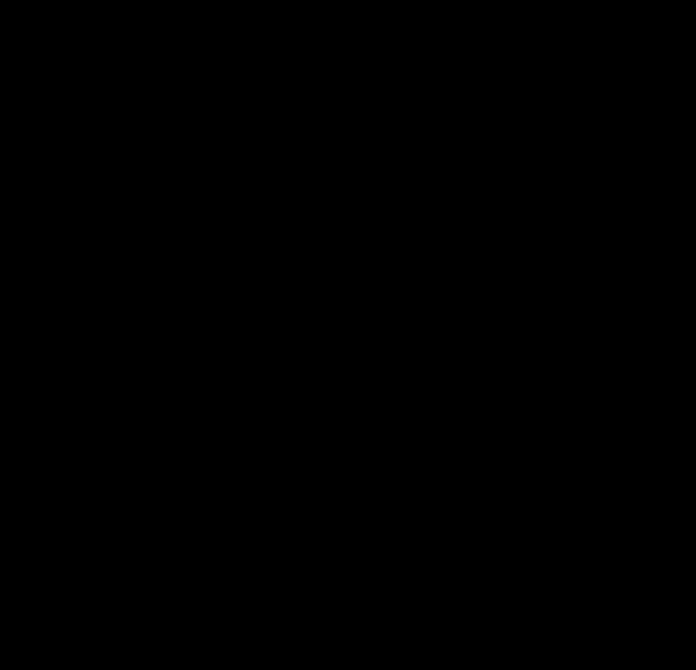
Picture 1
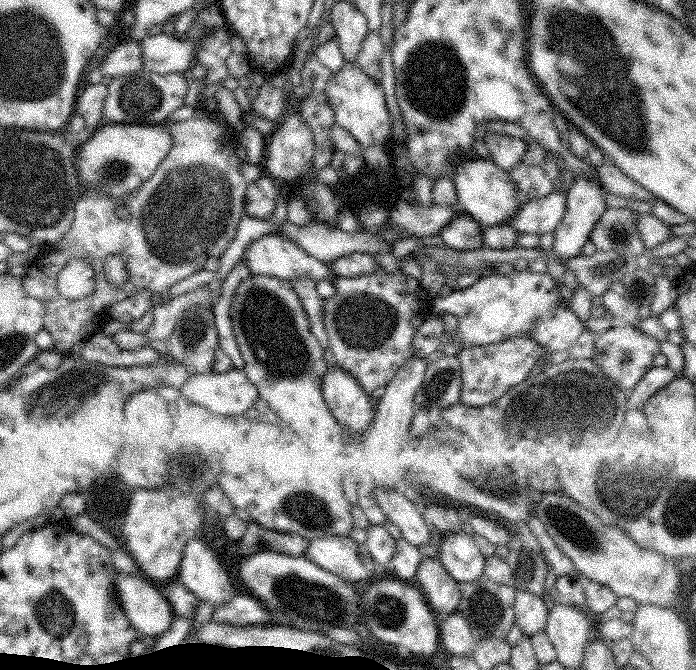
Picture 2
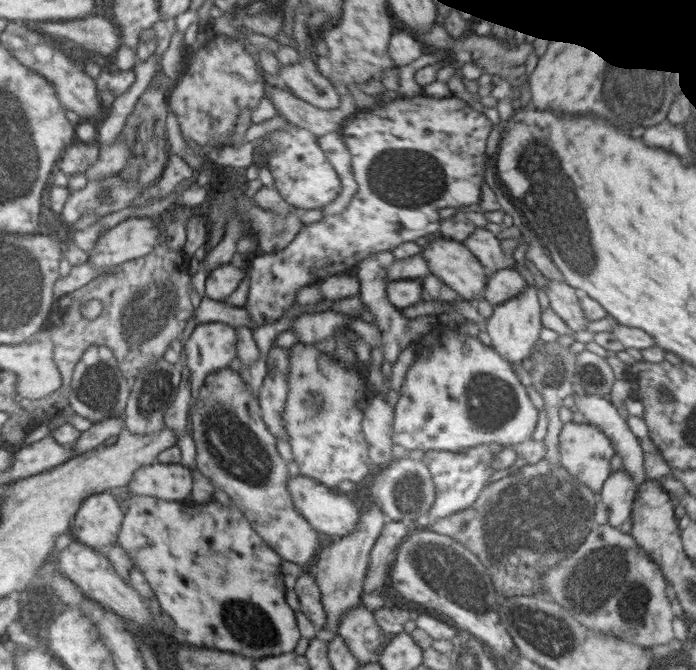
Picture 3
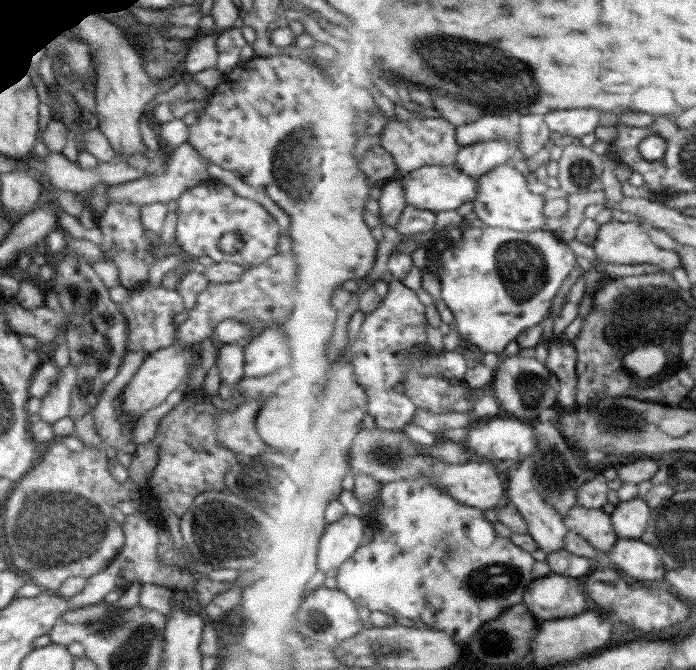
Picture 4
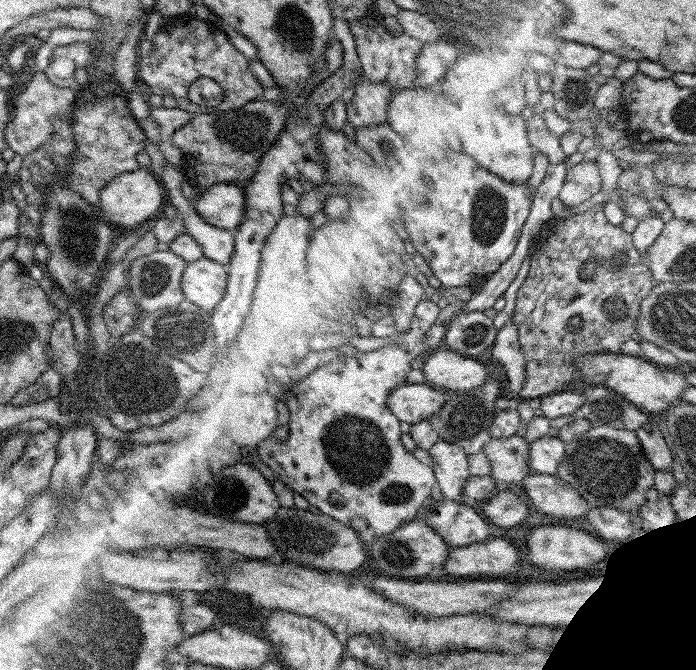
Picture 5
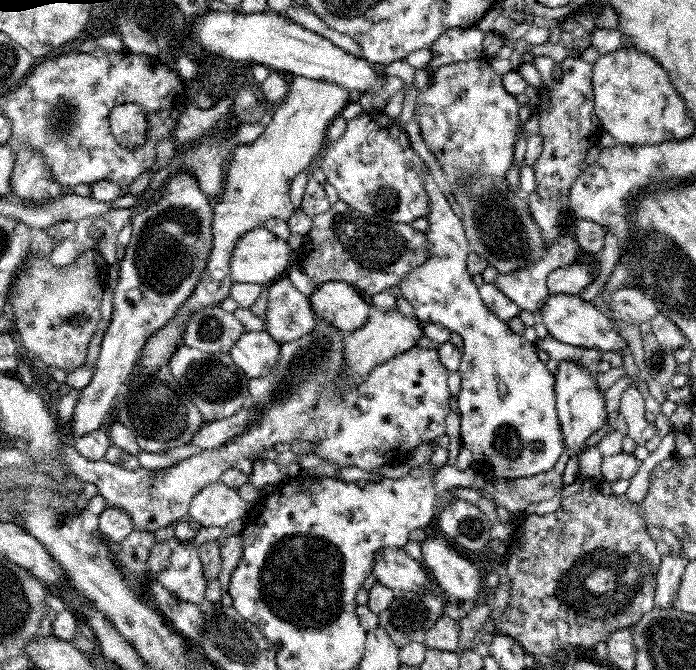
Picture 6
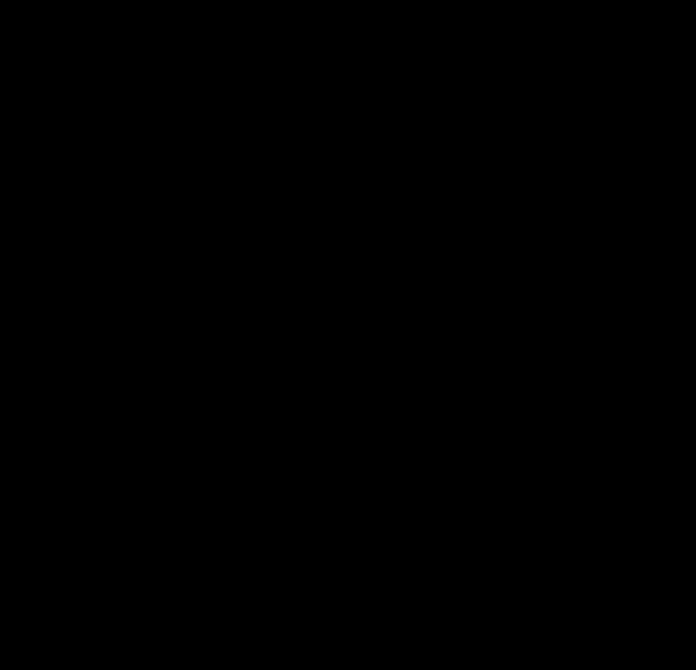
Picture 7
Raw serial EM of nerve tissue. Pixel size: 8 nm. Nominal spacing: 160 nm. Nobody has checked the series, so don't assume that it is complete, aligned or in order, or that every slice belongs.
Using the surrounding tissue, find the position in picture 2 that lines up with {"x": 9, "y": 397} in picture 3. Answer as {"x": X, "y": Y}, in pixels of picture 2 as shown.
{"x": 56, "y": 296}

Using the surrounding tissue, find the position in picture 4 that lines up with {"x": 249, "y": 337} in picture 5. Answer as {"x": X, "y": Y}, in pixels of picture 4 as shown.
{"x": 318, "y": 444}

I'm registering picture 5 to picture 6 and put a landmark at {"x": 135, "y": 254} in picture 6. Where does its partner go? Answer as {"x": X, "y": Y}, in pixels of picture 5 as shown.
{"x": 47, "y": 252}

